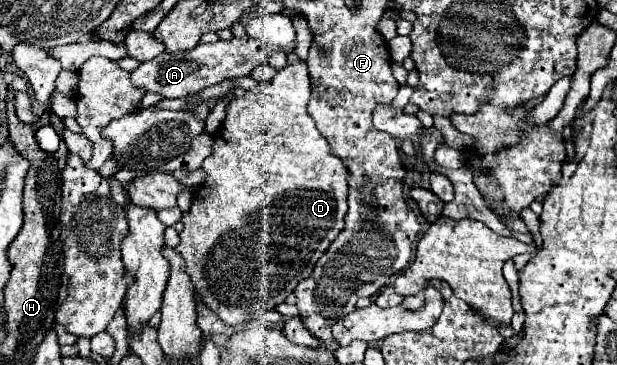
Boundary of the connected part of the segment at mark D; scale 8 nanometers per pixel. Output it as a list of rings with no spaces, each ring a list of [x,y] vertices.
[[[297,62],[293,66],[287,66],[287,68],[283,68],[281,72],[275,74],[275,80],[271,84],[255,86],[255,88],[247,90],[243,98],[233,98],[231,104],[227,106],[227,118],[223,120],[221,128],[213,136],[215,138],[213,140],[213,154],[203,162],[203,170],[205,170],[207,178],[195,188],[193,204],[191,204],[189,212],[183,214],[185,230],[180,233],[180,243],[175,247],[175,250],[185,260],[185,270],[191,276],[191,280],[193,282],[207,282],[207,286],[197,284],[197,288],[195,288],[197,294],[199,294],[197,300],[203,298],[203,302],[209,308],[213,308],[223,322],[229,322],[231,326],[247,322],[247,316],[251,312],[273,310],[277,304],[281,304],[291,292],[287,288],[295,290],[295,286],[301,280],[311,276],[311,272],[315,268],[315,262],[321,258],[321,254],[333,242],[333,238],[343,230],[343,224],[345,224],[343,218],[347,214],[347,180],[345,180],[347,170],[345,170],[343,162],[329,152],[329,144],[319,134],[315,134],[315,130],[317,130],[315,122],[307,114],[309,98],[311,98],[311,84],[309,84],[309,74],[307,74],[307,64],[305,62]]]

